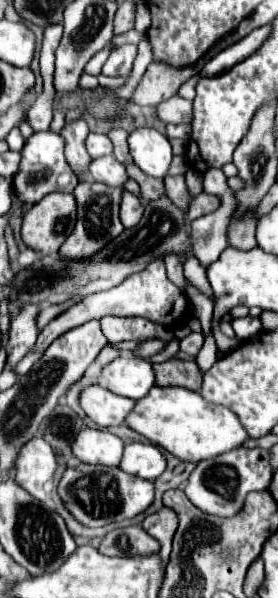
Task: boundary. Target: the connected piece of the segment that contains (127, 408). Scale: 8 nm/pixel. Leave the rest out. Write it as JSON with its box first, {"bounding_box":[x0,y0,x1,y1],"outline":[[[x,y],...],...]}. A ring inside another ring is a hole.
{"bounding_box":[80,386,134,426],"outline":[[[88,386],[80,394],[80,406],[98,426],[120,426],[134,410],[134,400],[118,396],[102,386]]]}

